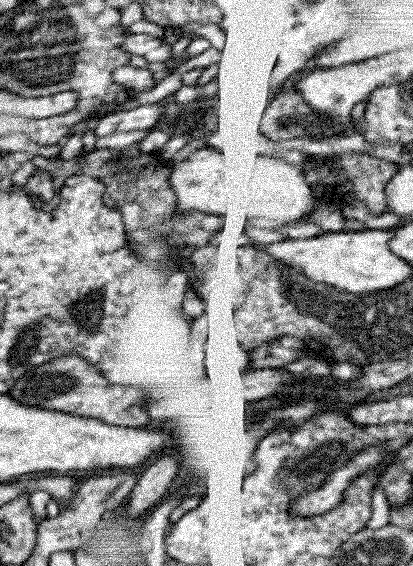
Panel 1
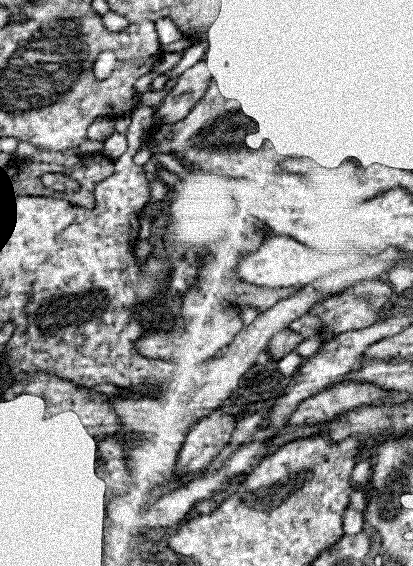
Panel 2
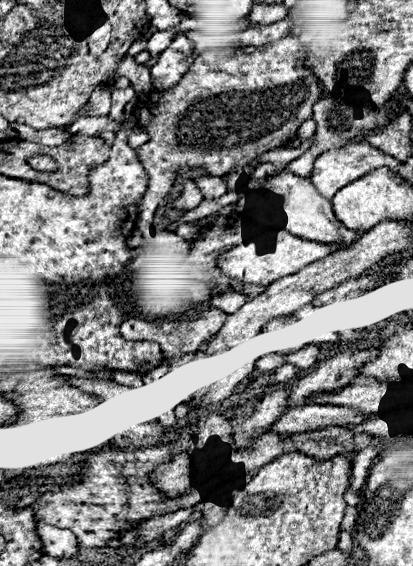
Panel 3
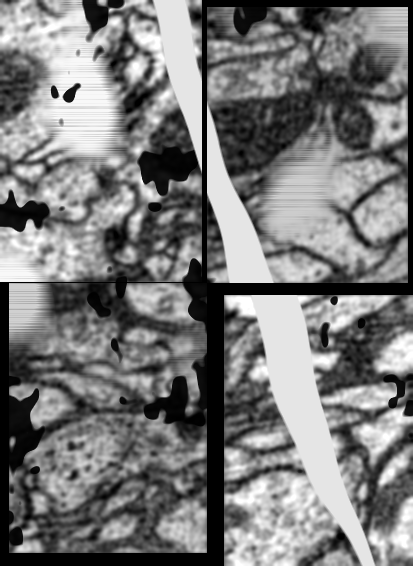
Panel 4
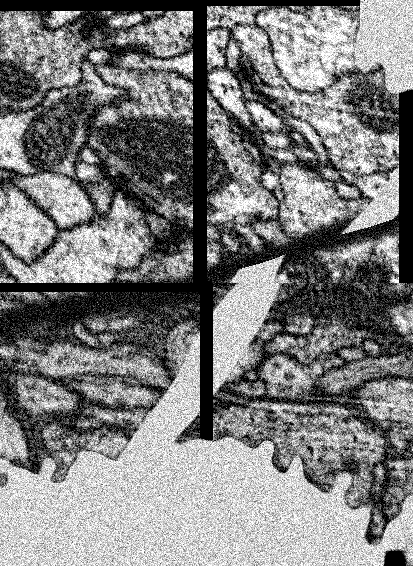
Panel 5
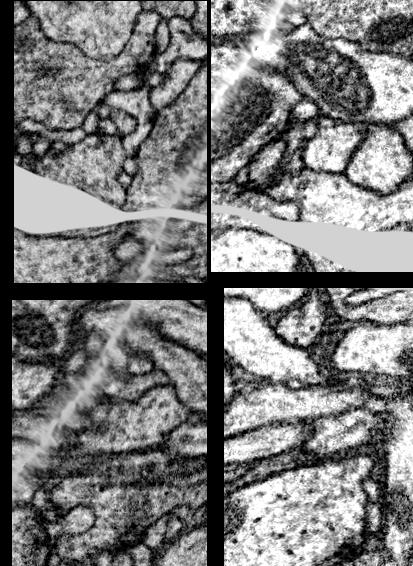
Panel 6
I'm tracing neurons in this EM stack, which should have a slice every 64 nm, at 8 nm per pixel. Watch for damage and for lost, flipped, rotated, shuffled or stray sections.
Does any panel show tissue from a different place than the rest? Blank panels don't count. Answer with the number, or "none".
none

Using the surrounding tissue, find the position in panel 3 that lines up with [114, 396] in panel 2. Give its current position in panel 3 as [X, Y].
[110, 381]

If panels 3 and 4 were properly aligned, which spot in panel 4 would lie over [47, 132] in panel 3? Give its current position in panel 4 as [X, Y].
[29, 164]

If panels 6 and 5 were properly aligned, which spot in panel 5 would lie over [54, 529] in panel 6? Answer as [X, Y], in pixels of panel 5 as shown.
[379, 478]

